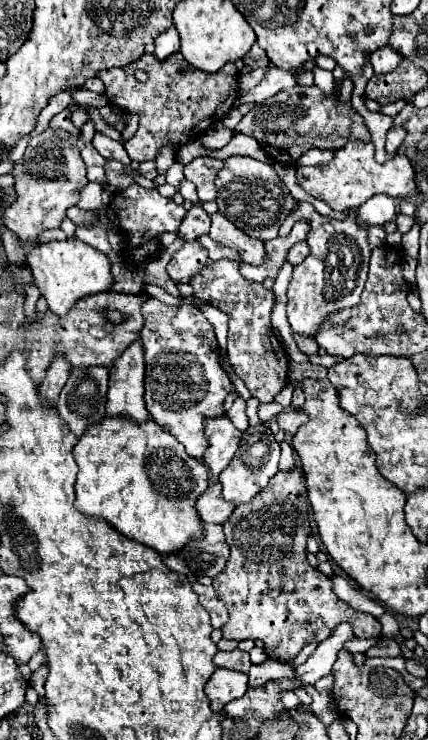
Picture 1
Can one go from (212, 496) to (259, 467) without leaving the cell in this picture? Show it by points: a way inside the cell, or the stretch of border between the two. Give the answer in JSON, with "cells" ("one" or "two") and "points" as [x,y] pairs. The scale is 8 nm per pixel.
{"cells":"two","points":[[218,481],[220,481],[221,487],[223,489],[224,498],[227,501],[232,502],[232,504],[235,507]]}

